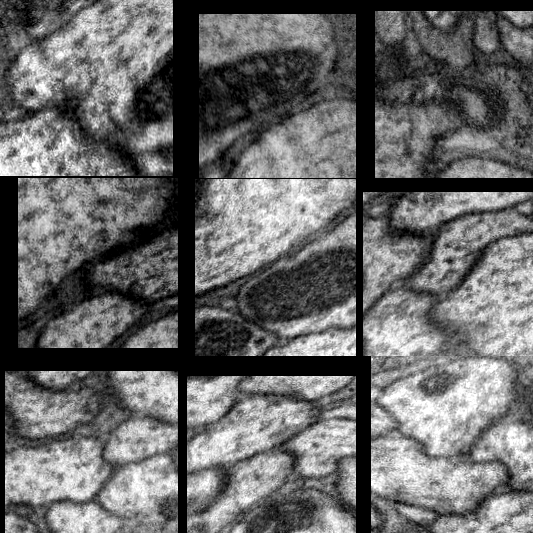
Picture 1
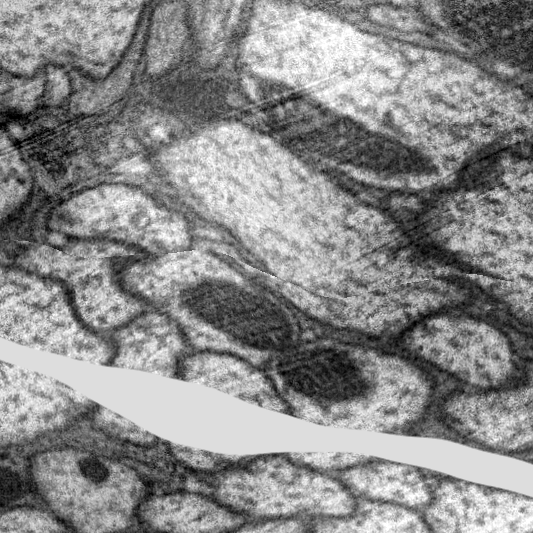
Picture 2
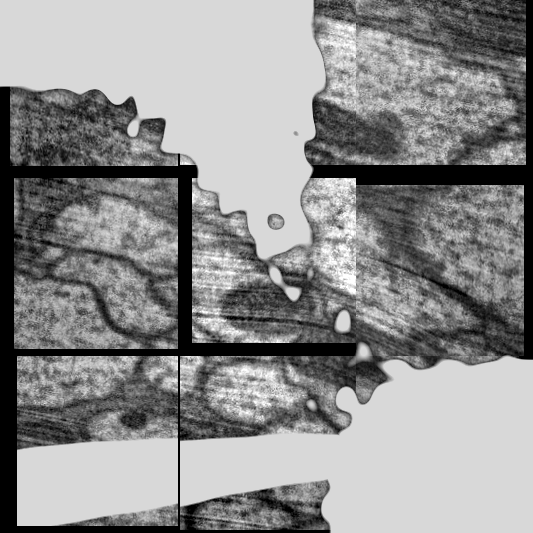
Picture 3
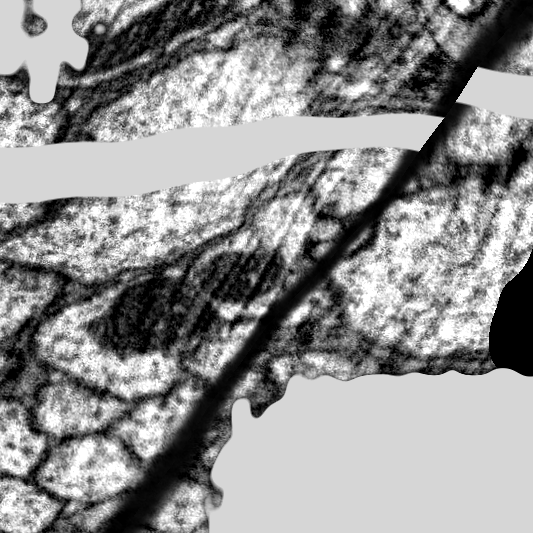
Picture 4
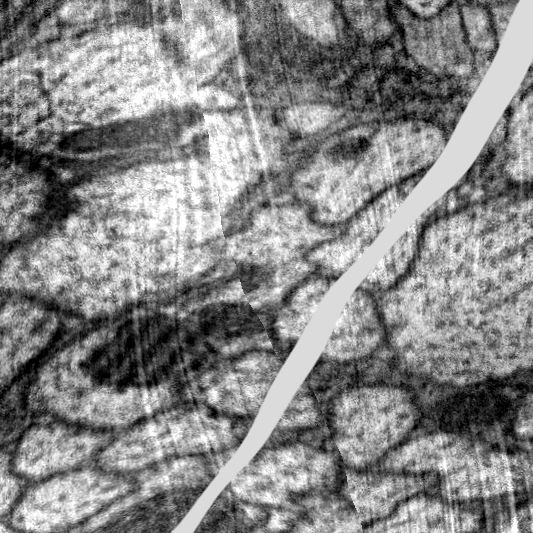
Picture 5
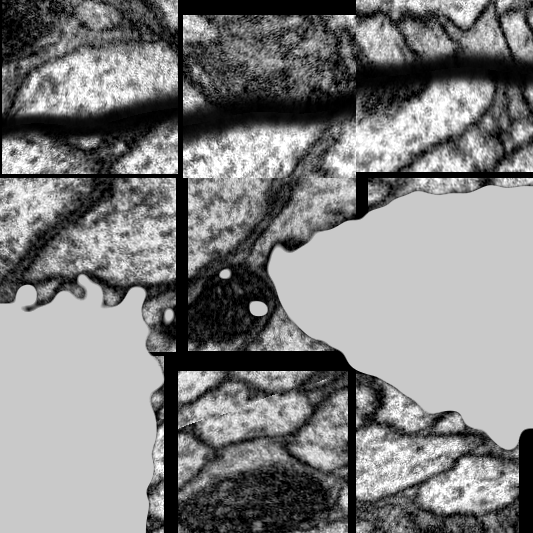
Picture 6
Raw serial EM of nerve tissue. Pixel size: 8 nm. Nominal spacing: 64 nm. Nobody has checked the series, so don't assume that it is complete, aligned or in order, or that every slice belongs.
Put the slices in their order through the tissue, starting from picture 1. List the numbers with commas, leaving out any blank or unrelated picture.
1, 2, 3, 4, 5, 6

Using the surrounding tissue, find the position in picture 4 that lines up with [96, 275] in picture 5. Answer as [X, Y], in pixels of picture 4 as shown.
[88, 252]

